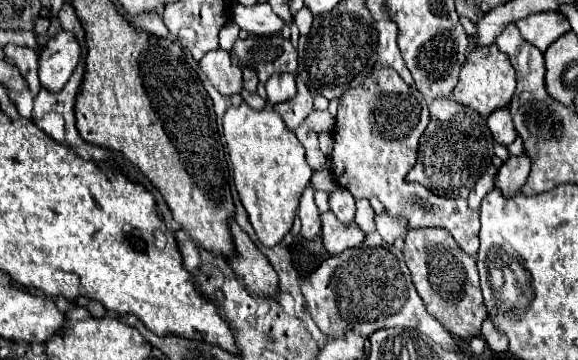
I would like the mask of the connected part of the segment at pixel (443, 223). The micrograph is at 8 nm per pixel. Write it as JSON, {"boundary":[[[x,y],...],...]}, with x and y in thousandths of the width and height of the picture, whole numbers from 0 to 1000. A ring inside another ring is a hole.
{"boundary":[[[647,186],[633,225],[619,242],[599,247],[588,269],[581,358],[578,358],[578,419],[574,475],[595,525],[606,525],[612,547],[640,553],[651,542],[671,592],[696,597],[706,608],[706,636],[727,631],[768,631],[782,647],[799,697],[824,708],[827,697],[827,586],[817,586],[806,553],[772,553],[744,536],[727,508],[702,497],[706,475],[720,453],[723,392],[740,347],[740,281],[730,258],[702,236],[689,203],[675,186]],[[651,303],[668,303],[664,358],[657,364]]]}

